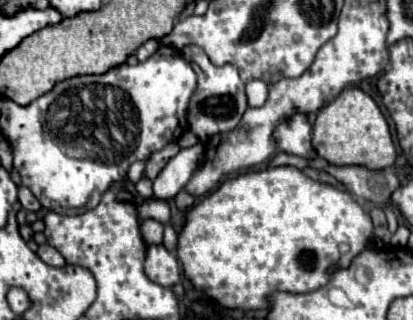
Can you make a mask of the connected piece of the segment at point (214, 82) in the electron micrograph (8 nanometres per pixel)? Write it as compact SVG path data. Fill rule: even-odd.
M187 45L181 49L185 61L189 61L197 73L197 89L189 101L187 109L187 121L191 131L199 137L201 143L211 139L217 133L227 133L235 129L247 109L247 97L245 97L245 83L239 79L239 71L233 65L217 67L209 61L209 57L203 53L197 45Z

